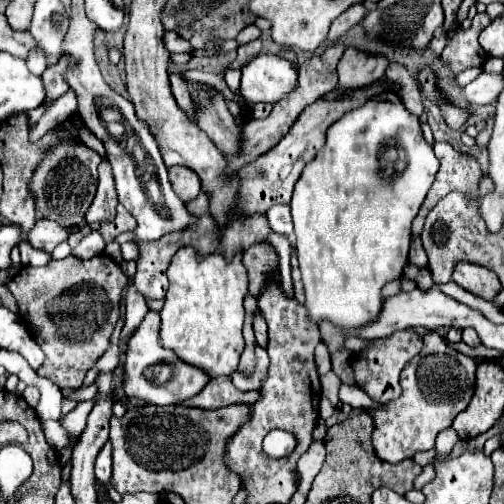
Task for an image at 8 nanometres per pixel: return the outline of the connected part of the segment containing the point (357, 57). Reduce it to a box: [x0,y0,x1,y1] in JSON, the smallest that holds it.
[337,48,389,90]

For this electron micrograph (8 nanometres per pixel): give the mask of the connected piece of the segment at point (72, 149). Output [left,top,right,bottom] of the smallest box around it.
[31,146,101,226]

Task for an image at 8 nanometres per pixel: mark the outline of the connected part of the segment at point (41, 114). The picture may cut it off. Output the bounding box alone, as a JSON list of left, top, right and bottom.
[29,90,77,138]

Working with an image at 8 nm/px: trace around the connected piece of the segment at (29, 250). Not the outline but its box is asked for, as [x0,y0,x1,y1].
[17,239,51,266]

